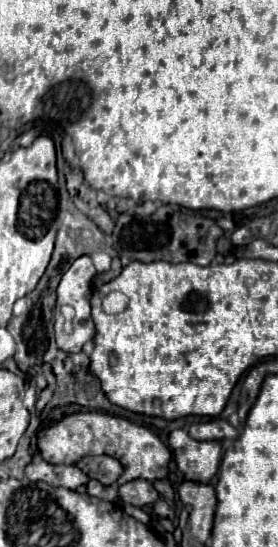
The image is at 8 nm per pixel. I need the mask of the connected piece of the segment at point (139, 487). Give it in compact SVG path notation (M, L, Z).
M132 480L132 482L126 482L124 486L118 488L120 490L120 498L122 502L126 504L132 504L132 506L148 506L148 504L154 504L160 494L154 490L152 482L146 482L146 480Z

